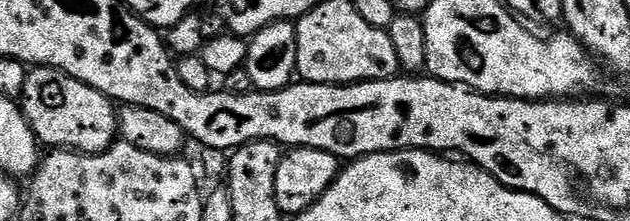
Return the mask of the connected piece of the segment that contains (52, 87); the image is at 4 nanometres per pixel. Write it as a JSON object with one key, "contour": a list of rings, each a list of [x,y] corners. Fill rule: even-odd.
{"contour":[[[34,67],[27,74],[20,106],[39,144],[50,149],[98,155],[107,151],[119,138],[118,111],[114,100],[51,67]]]}

